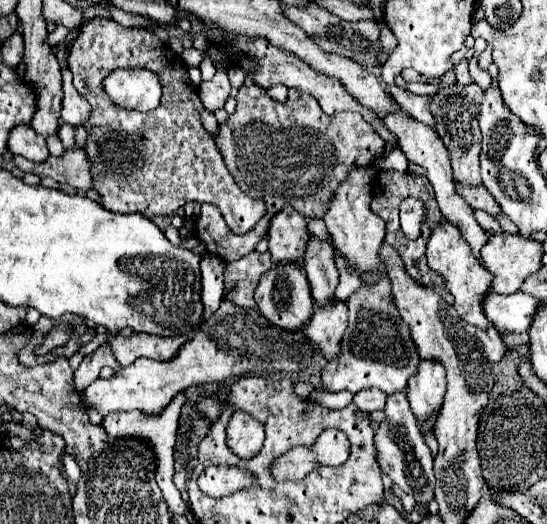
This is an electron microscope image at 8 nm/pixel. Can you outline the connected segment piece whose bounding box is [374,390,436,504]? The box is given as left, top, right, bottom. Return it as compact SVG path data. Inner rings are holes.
M406 390L390 394L386 400L386 420L380 422L380 428L376 430L376 450L378 450L378 464L382 472L386 472L406 494L410 494L418 504L428 504L434 500L434 488L436 488L436 476L432 468L430 448L424 444L416 416L412 414ZM410 466L410 474L408 474Z

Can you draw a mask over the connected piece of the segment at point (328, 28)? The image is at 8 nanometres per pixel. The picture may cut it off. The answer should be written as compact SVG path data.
M308 2L308 6L304 8L294 8L294 6L284 6L282 4L282 14L296 26L300 26L322 50L326 52L336 52L340 56L352 58L358 64L374 64L378 54L382 52L378 46L378 24L372 20L360 20L360 22L346 22L340 20L338 16L330 14L328 10L324 10L322 6L318 6L316 2Z

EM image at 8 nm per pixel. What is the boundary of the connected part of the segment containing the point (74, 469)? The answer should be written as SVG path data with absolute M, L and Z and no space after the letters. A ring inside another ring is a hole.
M64 452L64 454L60 456L60 462L62 462L62 468L64 468L64 472L66 472L66 478L68 478L72 484L76 484L78 478L80 478L80 468L78 468L76 460L72 460L72 456Z

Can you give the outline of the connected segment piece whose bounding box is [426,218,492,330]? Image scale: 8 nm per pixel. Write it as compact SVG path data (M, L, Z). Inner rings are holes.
M442 218L438 224L434 224L430 238L428 238L428 246L426 246L426 256L428 256L428 266L432 270L436 270L438 274L442 274L442 278L446 280L446 286L454 296L454 308L456 308L458 316L464 322L468 322L472 326L480 326L484 330L488 326L488 320L484 318L484 314L480 310L480 302L488 294L492 274L472 254L472 248L464 242L464 236L460 234L458 226L448 222L446 218Z

